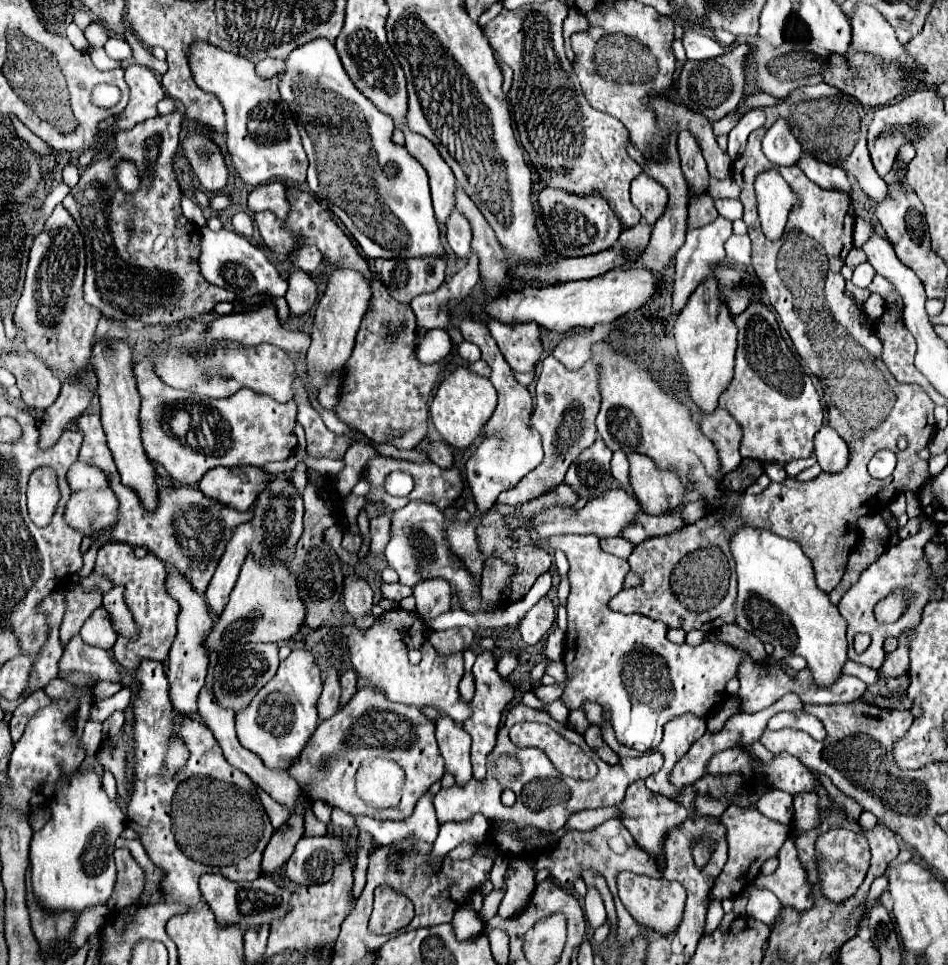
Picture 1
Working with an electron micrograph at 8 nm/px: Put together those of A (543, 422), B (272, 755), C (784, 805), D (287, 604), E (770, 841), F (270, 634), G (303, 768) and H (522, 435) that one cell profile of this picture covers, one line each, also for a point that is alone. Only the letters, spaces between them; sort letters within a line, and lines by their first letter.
A
B
C
D F
E
G
H

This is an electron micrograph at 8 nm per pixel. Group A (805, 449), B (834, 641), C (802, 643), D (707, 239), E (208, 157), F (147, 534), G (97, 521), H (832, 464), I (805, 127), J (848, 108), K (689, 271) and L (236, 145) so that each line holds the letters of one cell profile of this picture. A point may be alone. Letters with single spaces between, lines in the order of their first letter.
A
B C
D K
E
F
G
H
I J
L

